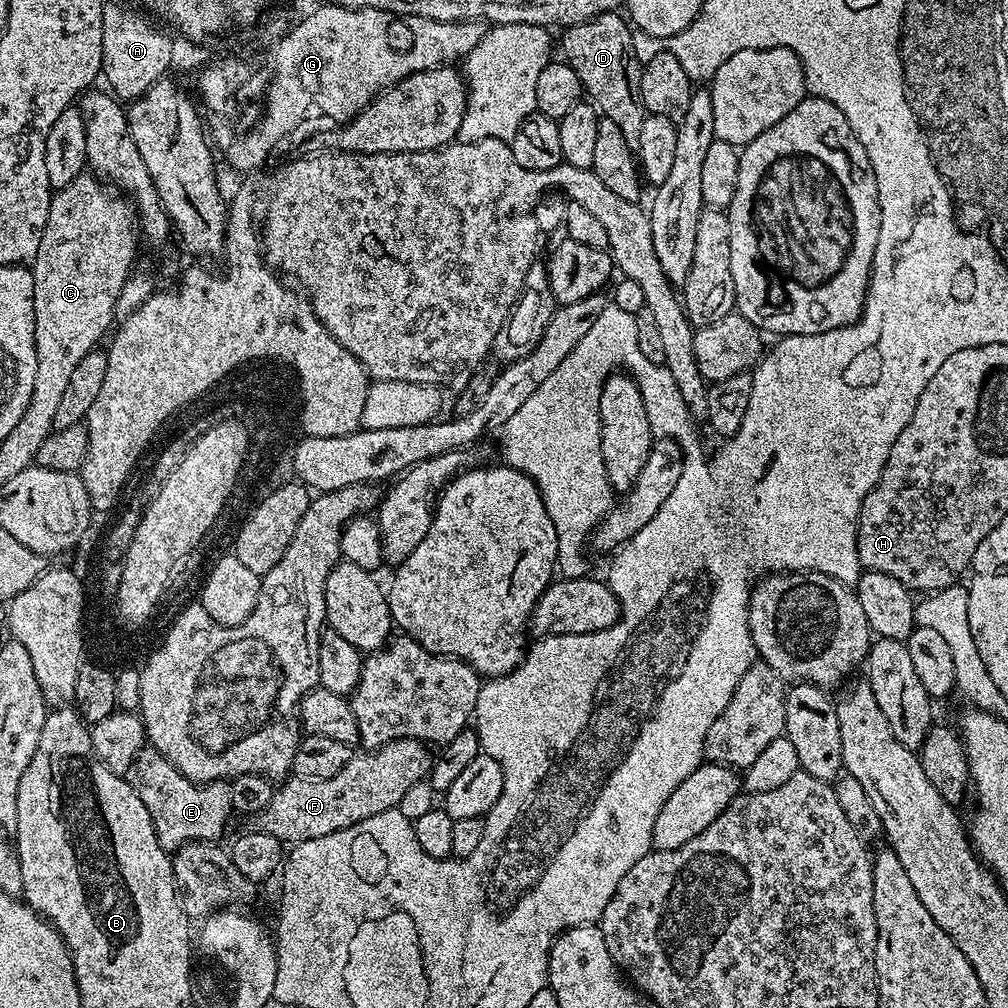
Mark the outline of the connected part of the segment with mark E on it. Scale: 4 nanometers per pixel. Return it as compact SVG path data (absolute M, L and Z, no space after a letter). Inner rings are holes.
M146 746L134 758L126 777L128 784L142 798L142 806L150 810L158 842L166 850L193 844L196 840L219 841L228 816L233 815L230 802L231 783L227 780L213 780L211 784L198 784L186 778L177 770L176 765L155 748Z

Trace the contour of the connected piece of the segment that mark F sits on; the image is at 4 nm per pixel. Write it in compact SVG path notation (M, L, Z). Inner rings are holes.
M395 740L389 744L384 744L380 748L361 751L334 774L334 778L322 778L321 780L311 780L305 776L293 775L285 779L273 791L270 798L270 806L262 810L254 818L254 828L257 832L274 834L285 846L295 846L302 842L310 842L314 838L322 838L322 834L334 834L334 830L346 830L362 818L374 818L374 814L382 814L386 810L403 805L404 795L419 782L431 773L434 763L434 756L429 745L419 740Z

